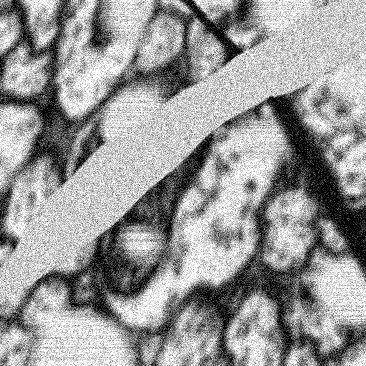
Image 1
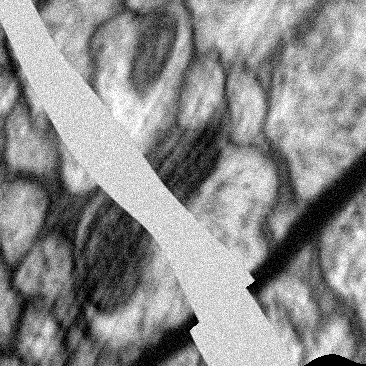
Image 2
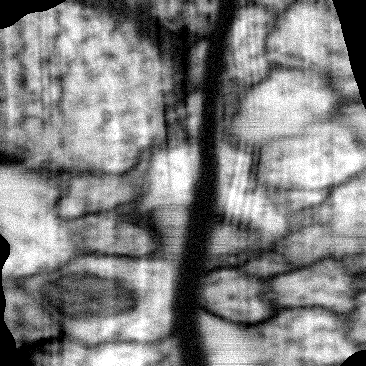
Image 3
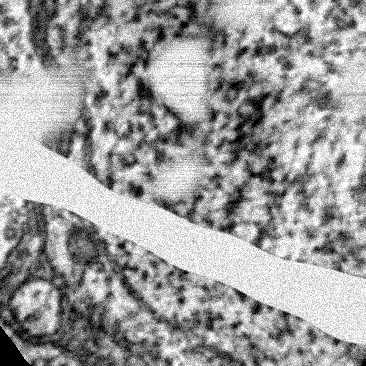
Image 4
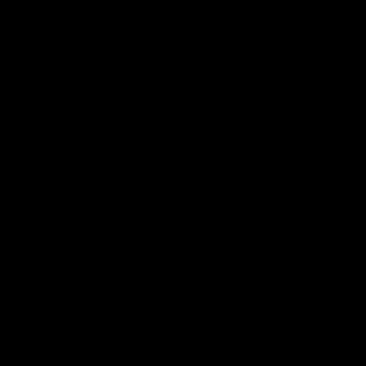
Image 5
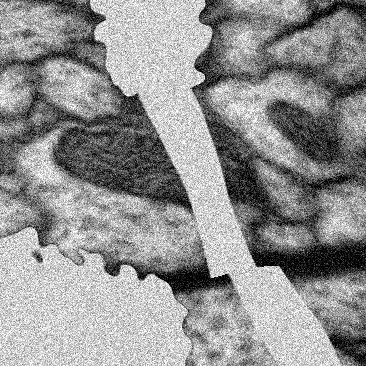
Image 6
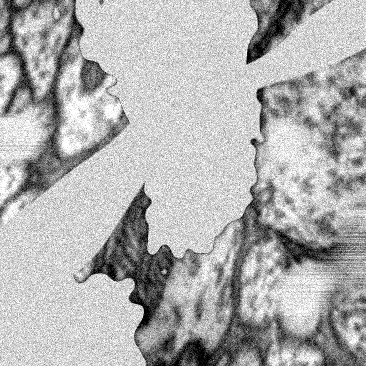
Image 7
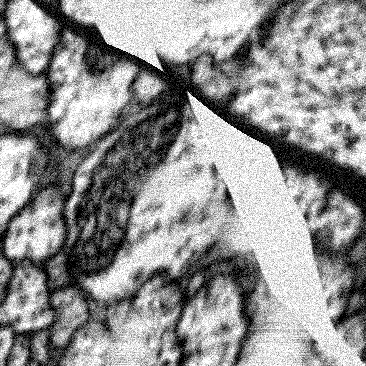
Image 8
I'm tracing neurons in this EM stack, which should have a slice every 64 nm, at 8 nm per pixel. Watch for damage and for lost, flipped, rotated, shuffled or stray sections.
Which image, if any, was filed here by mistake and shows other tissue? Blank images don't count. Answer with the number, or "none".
4

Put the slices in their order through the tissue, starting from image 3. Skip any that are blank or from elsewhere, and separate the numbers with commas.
3, 8, 1, 2, 6, 7

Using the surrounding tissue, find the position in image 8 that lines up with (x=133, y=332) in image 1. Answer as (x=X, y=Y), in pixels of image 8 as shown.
(x=104, y=310)

